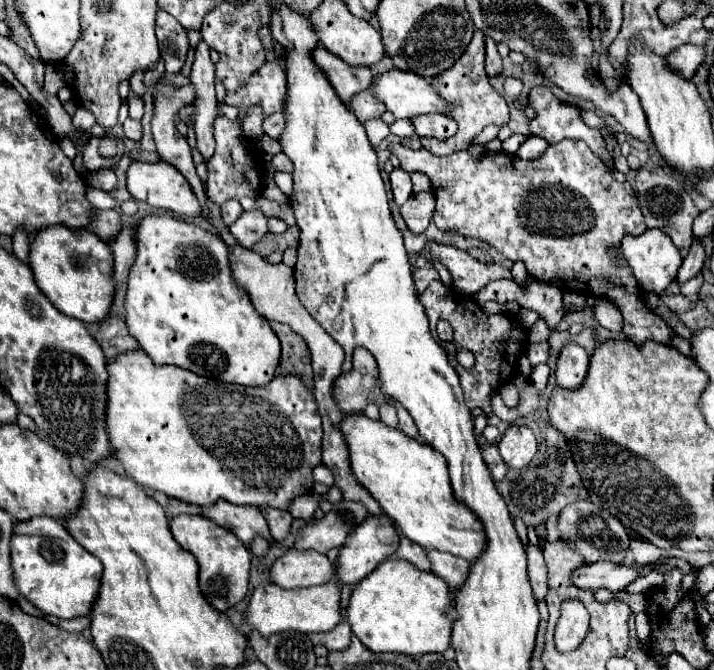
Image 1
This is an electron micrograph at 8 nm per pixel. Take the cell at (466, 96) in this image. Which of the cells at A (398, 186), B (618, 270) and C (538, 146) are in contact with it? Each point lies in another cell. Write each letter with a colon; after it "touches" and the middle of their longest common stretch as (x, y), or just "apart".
A: apart
B: touches (442, 154)
C: apart

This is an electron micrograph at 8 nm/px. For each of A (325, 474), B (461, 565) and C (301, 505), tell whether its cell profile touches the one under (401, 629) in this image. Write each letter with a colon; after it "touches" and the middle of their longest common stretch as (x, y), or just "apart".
A: apart
B: touches (443, 579)
C: apart

